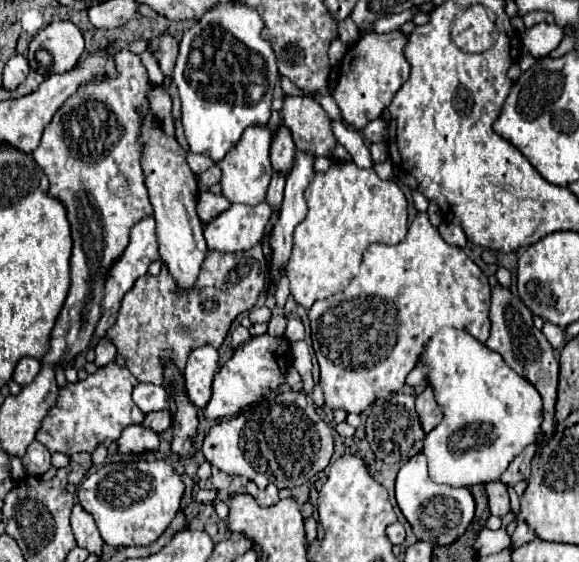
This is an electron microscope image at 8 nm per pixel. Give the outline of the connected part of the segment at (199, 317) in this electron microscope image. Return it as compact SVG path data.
M210 249L194 287L186 291L176 285L174 277L170 277L166 265L162 263L160 275L140 277L126 293L118 319L112 325L112 337L108 335L108 339L114 345L118 339L118 353L124 357L126 367L138 381L166 387L166 363L172 363L182 371L192 347L212 345L218 349L232 321L254 307L260 291L264 289L264 281L266 259L262 253L258 253L258 259L252 259L242 253L222 253Z

